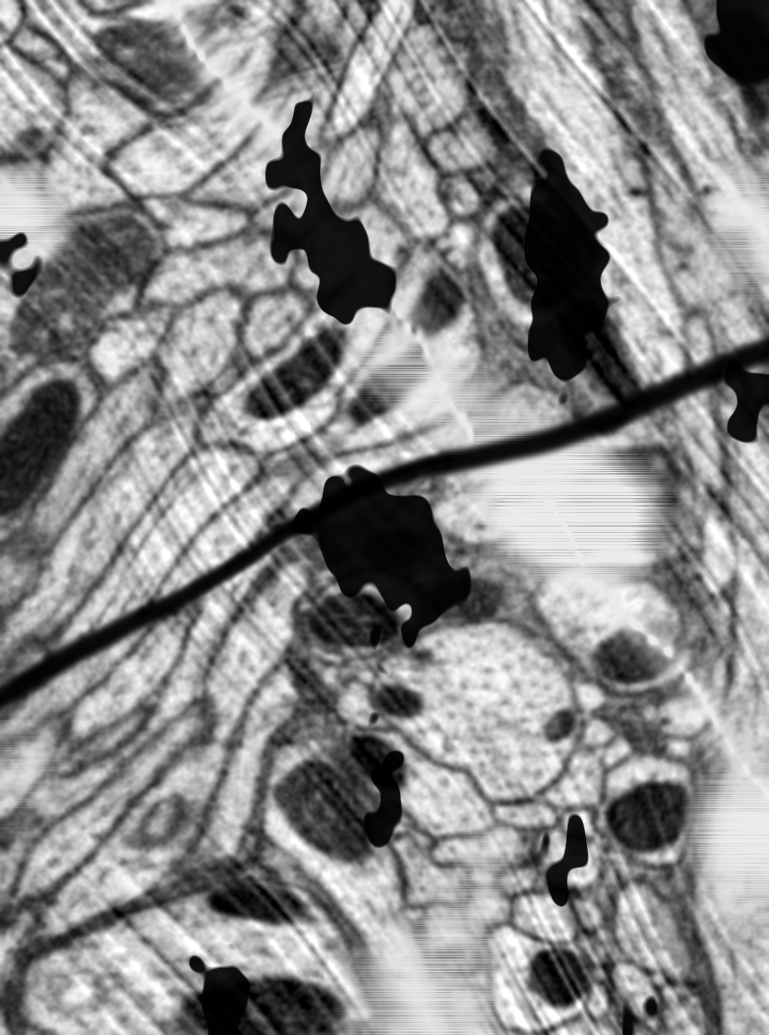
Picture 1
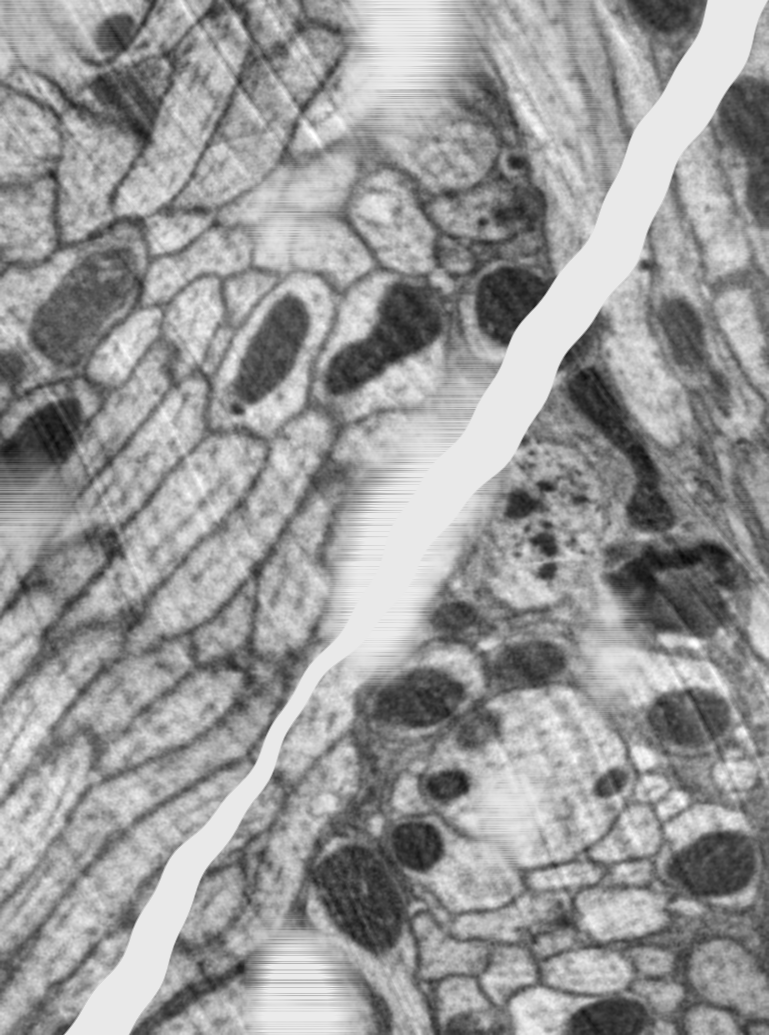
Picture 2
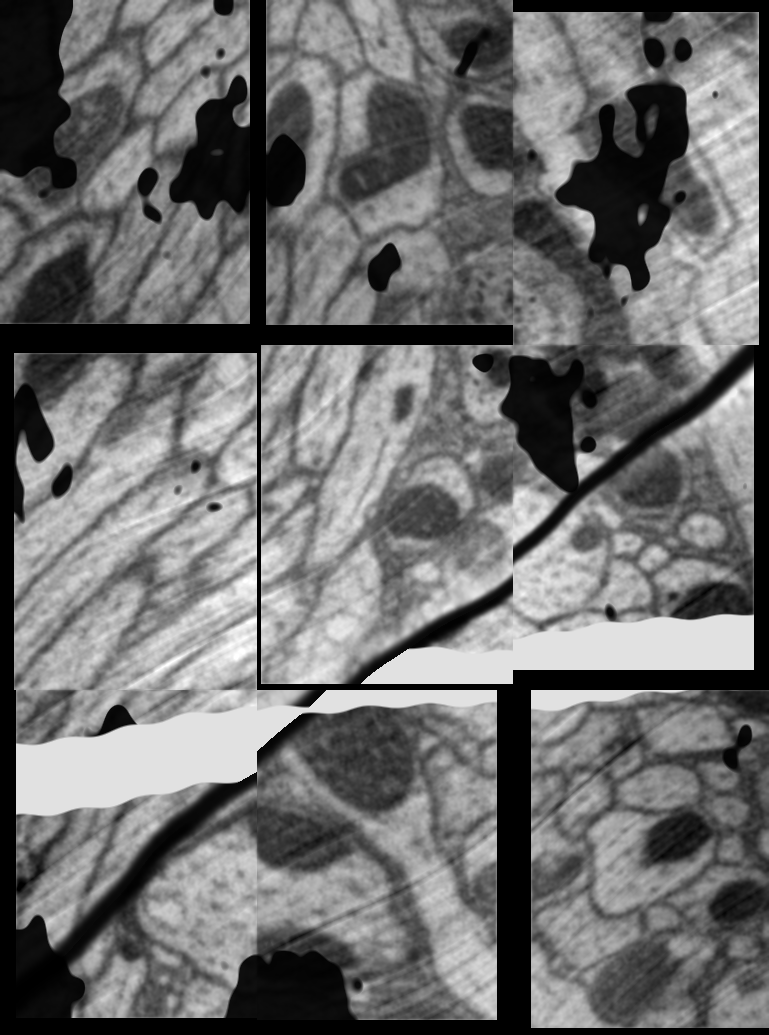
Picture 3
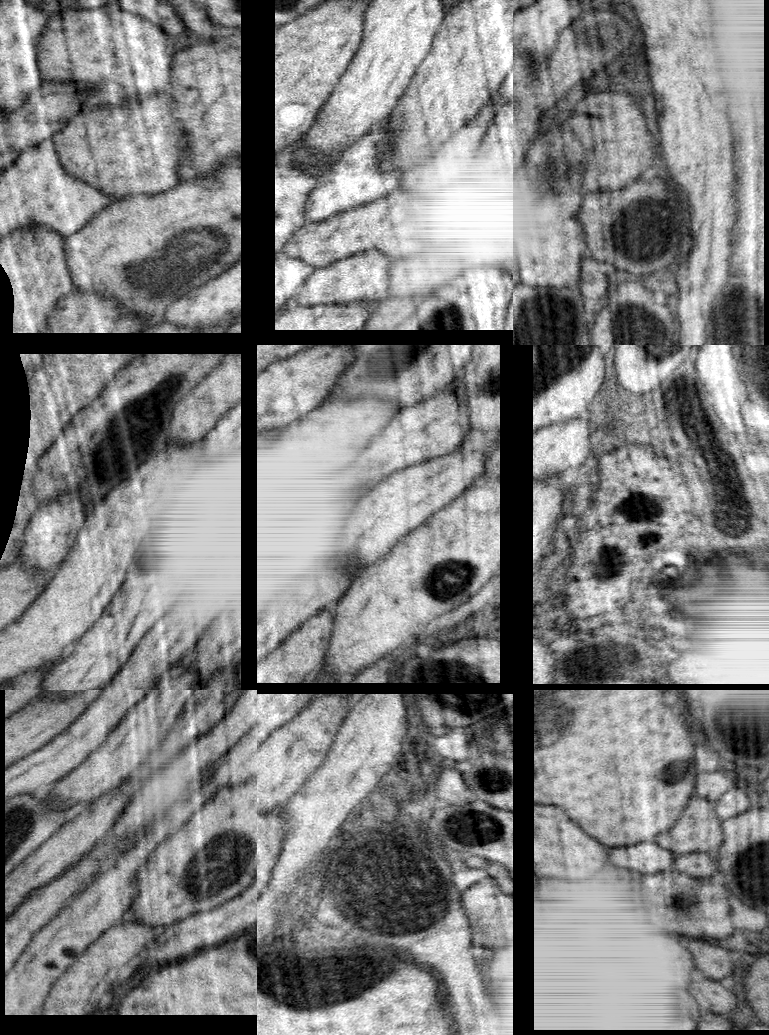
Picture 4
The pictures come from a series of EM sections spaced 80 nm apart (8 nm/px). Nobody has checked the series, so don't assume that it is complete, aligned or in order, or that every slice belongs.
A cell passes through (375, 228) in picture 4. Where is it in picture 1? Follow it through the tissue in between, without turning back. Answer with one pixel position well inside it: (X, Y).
(253, 264)

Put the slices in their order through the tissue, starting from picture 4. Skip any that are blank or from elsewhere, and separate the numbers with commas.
4, 3, 2, 1

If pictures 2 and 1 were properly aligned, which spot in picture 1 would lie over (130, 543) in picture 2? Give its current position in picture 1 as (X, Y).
(140, 536)

